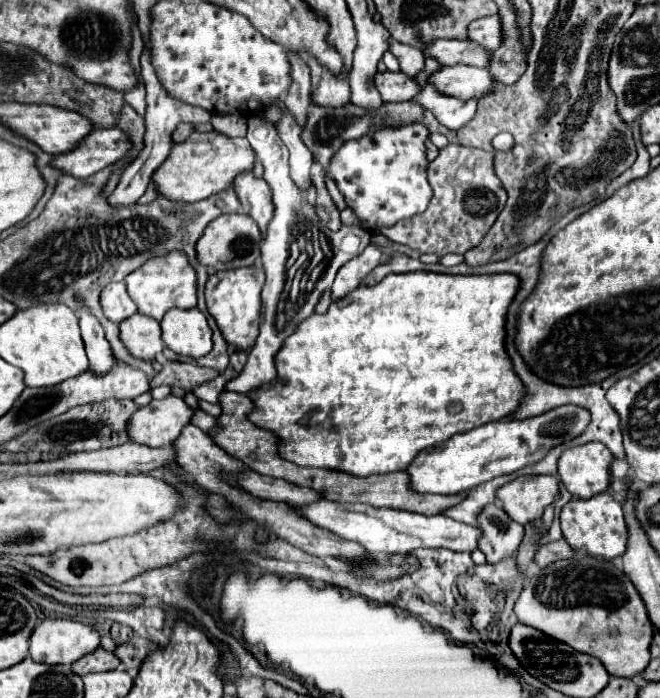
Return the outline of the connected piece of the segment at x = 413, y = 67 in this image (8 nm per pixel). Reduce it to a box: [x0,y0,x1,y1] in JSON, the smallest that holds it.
[387,36,425,76]

